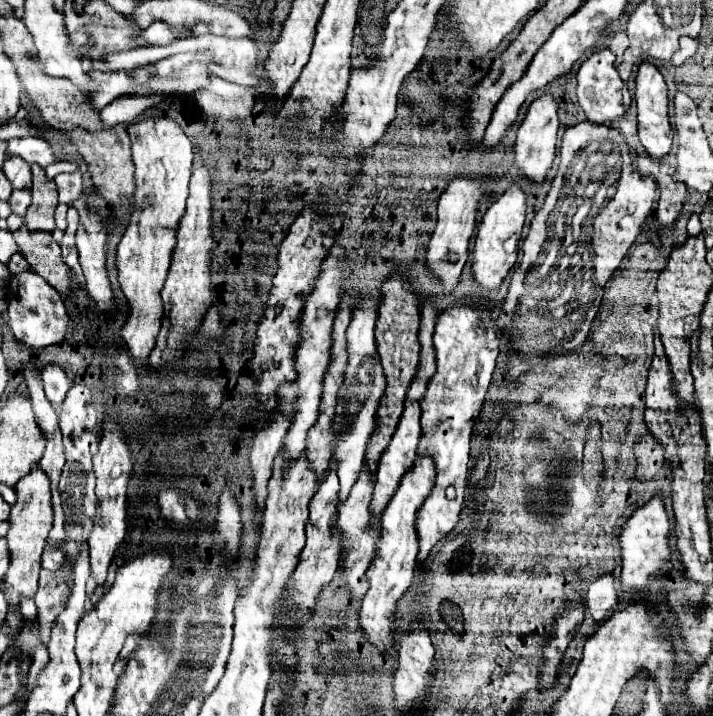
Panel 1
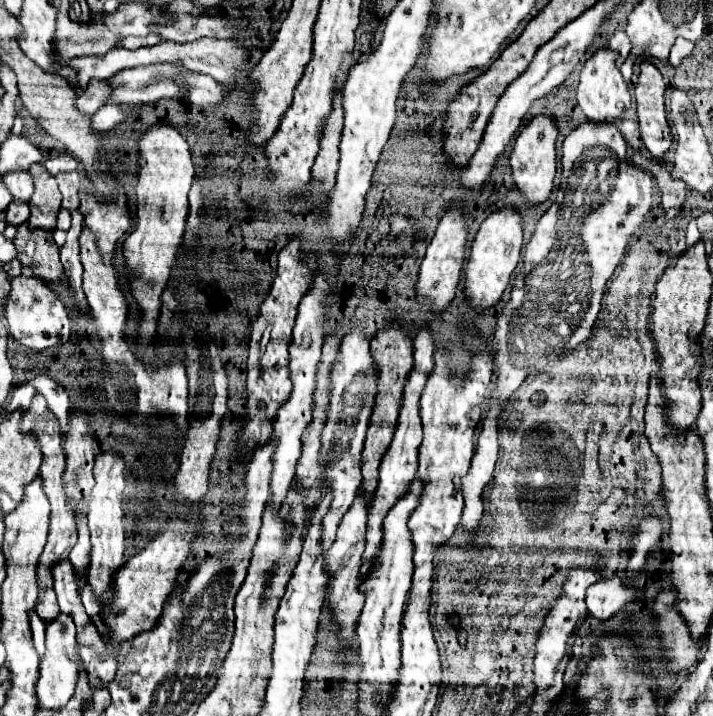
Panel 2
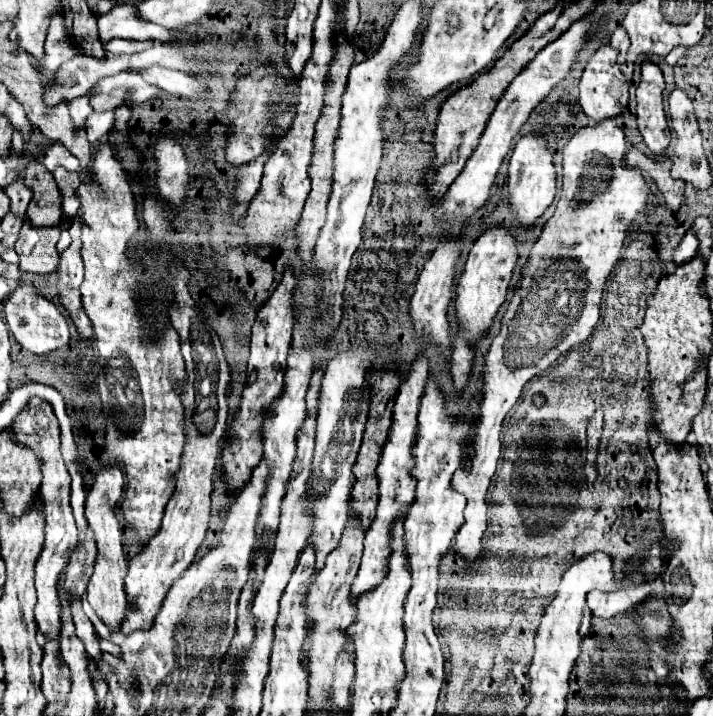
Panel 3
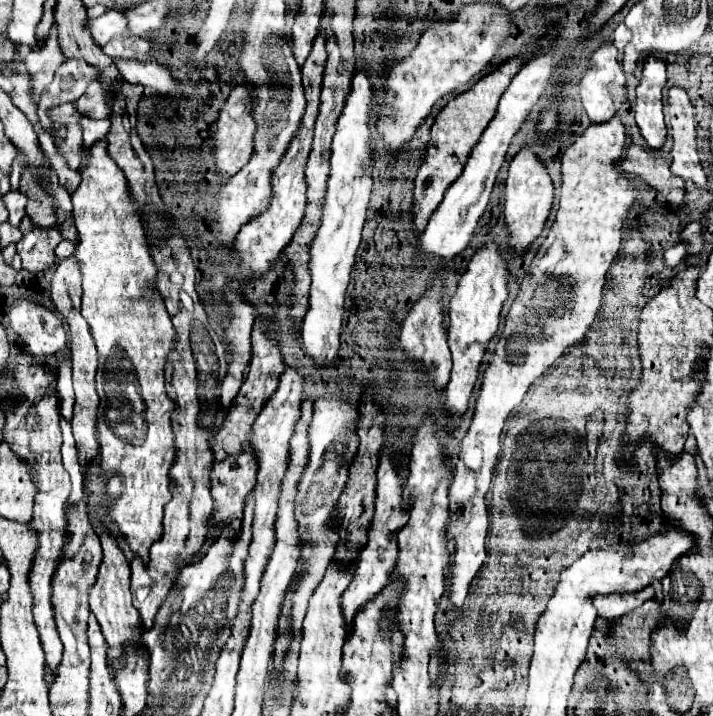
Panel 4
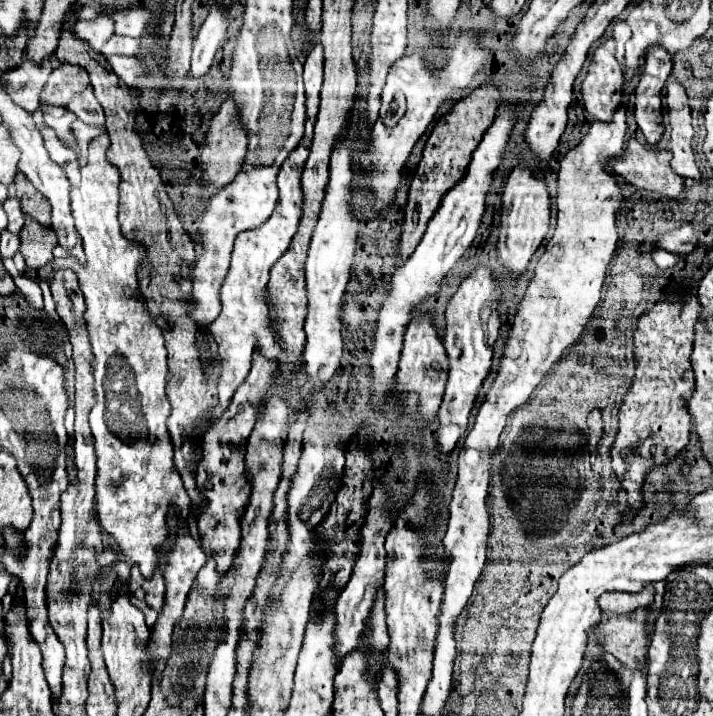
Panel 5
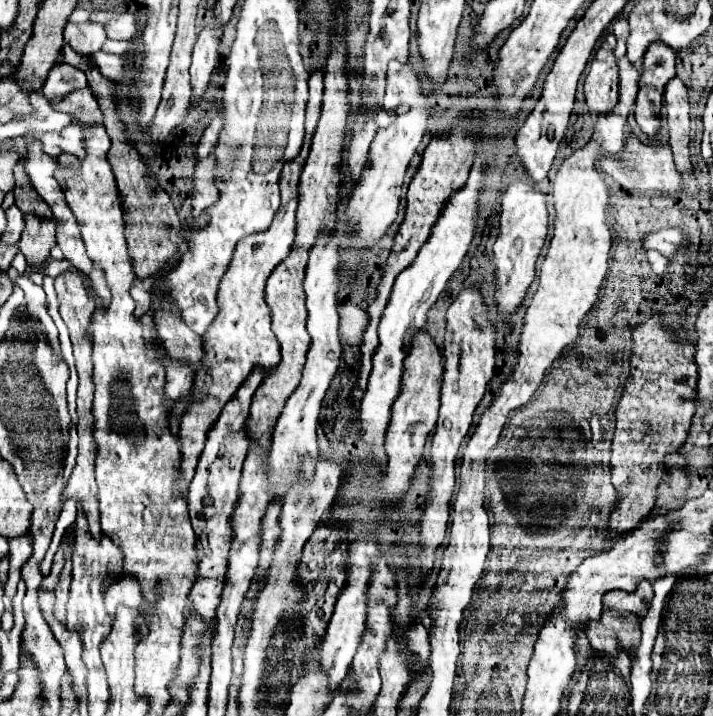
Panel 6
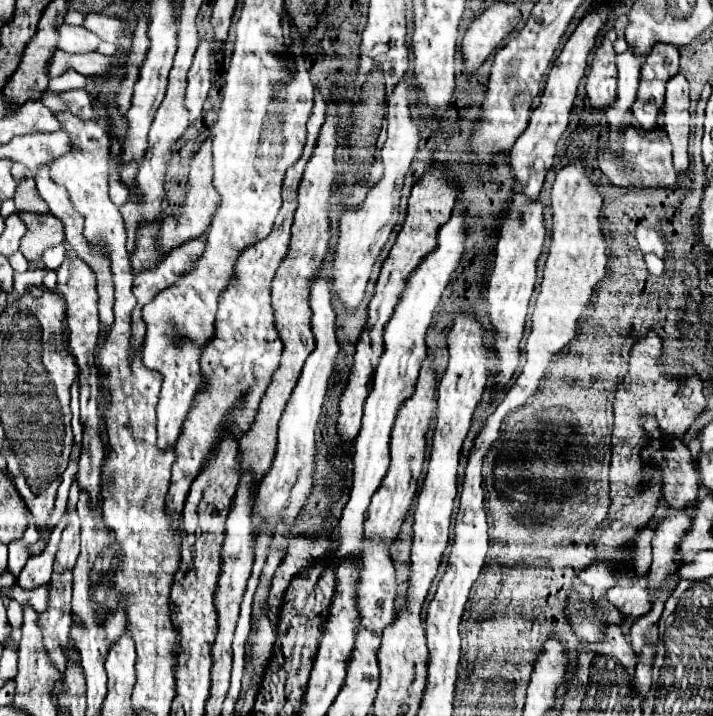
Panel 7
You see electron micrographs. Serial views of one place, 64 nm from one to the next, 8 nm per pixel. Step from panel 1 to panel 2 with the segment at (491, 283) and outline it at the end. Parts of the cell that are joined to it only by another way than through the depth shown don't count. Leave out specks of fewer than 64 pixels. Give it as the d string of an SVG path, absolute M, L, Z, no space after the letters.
M506 204L502 208L494 208L488 218L480 224L480 230L472 242L472 252L466 266L466 284L464 292L474 304L476 310L494 306L502 292L506 290L510 276L520 260L522 248L522 214L514 204Z

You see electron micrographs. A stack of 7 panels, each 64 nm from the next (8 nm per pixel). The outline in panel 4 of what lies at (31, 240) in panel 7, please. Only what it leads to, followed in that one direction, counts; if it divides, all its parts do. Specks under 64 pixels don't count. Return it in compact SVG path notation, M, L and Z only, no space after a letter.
M28 216L20 222L20 230L22 240L16 244L16 252L22 258L22 268L38 274L54 266L54 246L62 240L60 232L56 228L38 228L30 222Z

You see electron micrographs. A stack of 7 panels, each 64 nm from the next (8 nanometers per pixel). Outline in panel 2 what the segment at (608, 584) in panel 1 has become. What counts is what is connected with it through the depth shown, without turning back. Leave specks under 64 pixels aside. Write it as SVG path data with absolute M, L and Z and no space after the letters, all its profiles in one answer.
M604 578L592 584L586 592L586 604L588 612L598 620L608 620L612 614L620 612L626 602L636 598L636 592L632 588L622 586L620 578Z

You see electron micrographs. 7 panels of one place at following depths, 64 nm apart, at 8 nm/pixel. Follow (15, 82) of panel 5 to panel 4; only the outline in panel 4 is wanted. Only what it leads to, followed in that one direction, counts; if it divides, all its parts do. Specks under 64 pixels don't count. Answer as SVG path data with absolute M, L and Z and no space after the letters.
M56 24L52 26L52 32L48 36L48 40L44 42L42 50L38 52L30 52L24 62L26 62L26 70L32 76L32 96L36 96L36 100L40 98L40 94L48 88L48 84L54 78L54 72L58 70L58 66L66 60L64 52L60 52L60 42L58 42L58 32L56 32Z

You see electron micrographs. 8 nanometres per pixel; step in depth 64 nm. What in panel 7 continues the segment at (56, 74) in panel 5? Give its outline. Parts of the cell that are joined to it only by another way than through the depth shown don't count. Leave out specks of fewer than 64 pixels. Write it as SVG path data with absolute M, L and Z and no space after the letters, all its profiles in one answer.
M66 70L62 76L50 78L48 90L54 94L60 94L64 90L72 90L72 88L84 88L86 86L86 76L78 74L76 70Z

